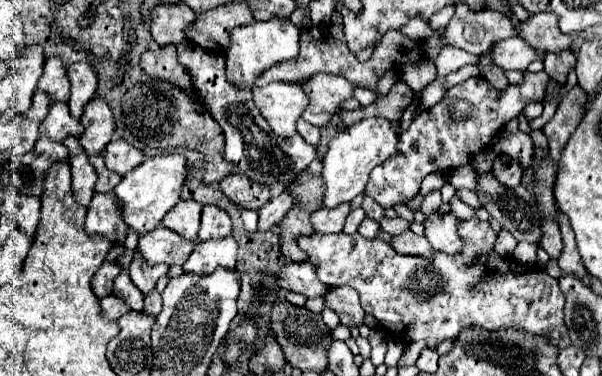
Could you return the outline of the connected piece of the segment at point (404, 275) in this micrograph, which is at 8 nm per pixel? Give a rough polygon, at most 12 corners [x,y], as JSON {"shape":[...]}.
{"shape":[[460,220],[456,256],[360,234],[298,246],[400,342],[516,328],[570,346],[564,294]]}

